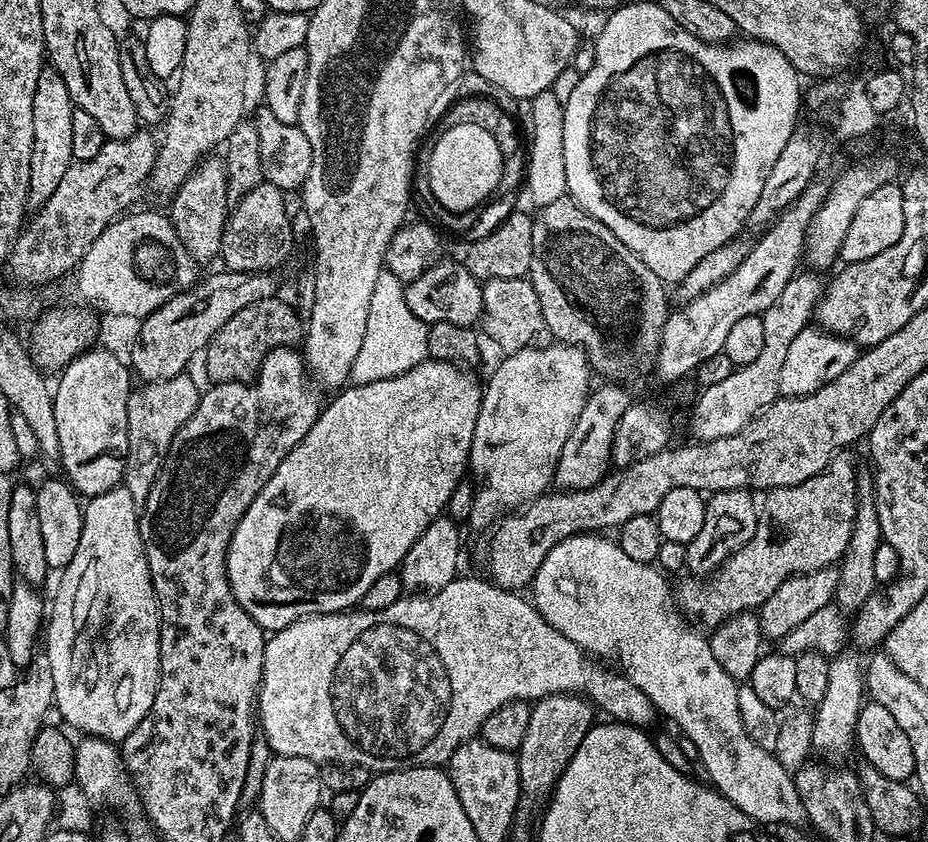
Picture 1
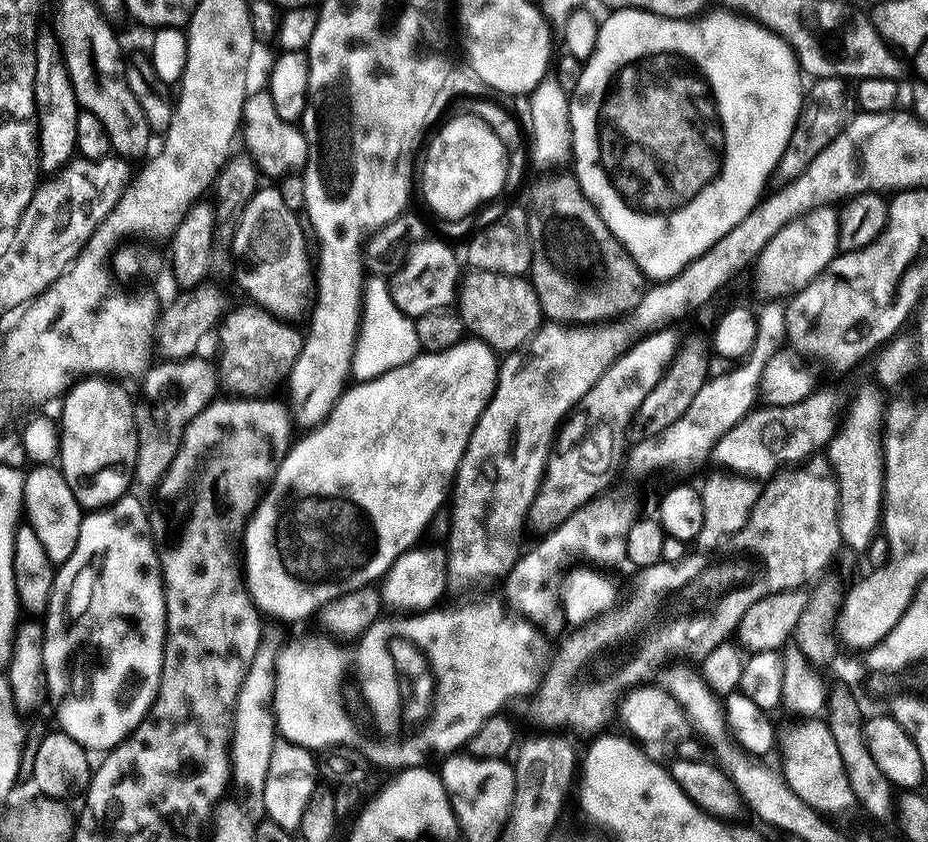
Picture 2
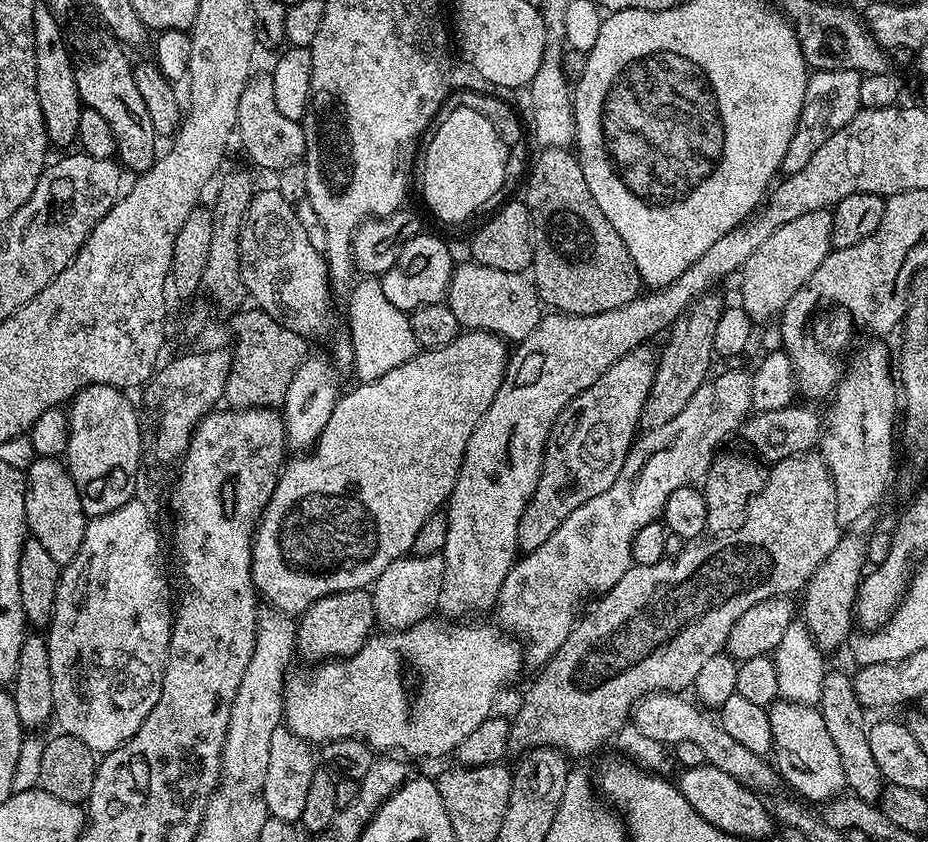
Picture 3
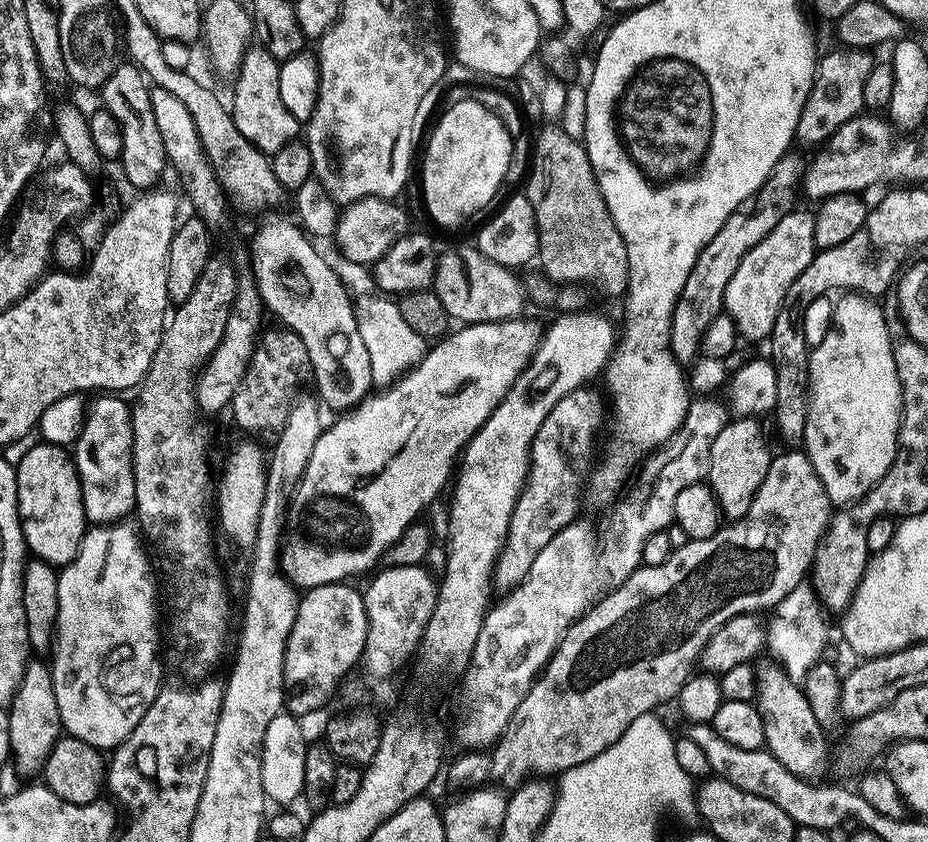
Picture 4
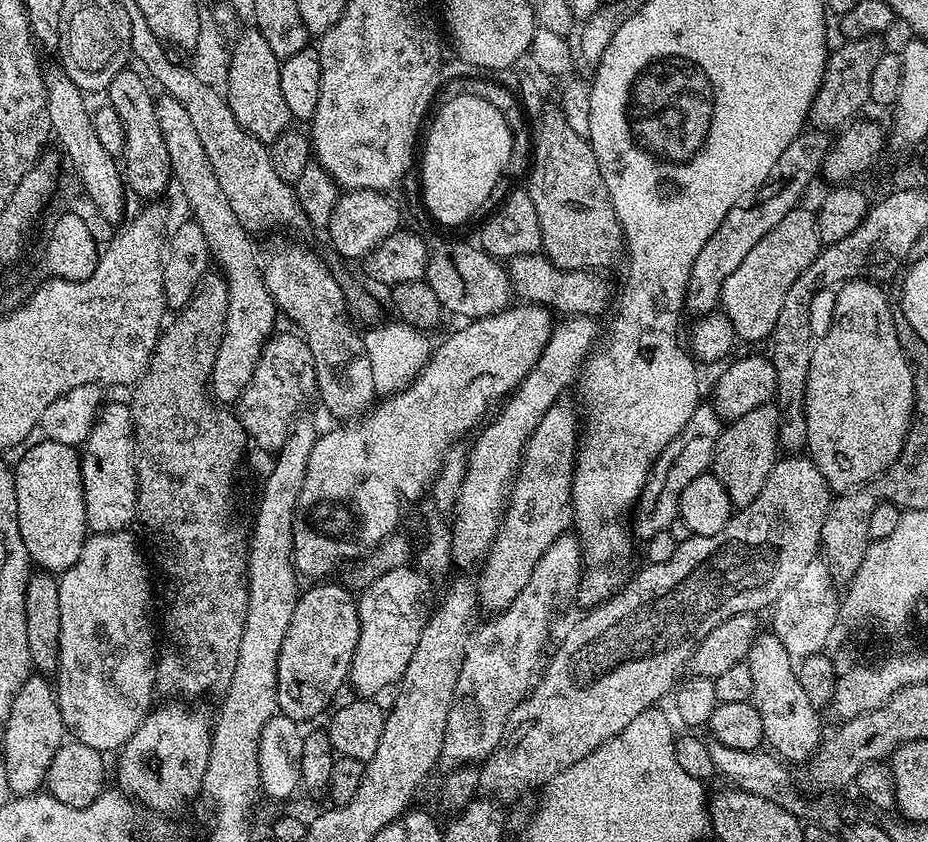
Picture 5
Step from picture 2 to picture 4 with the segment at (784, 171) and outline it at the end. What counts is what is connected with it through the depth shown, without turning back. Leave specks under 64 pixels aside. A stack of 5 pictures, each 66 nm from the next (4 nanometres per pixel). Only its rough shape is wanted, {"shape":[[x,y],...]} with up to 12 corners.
{"shape":[[873,53],[816,62],[795,143],[815,149],[865,111]]}

